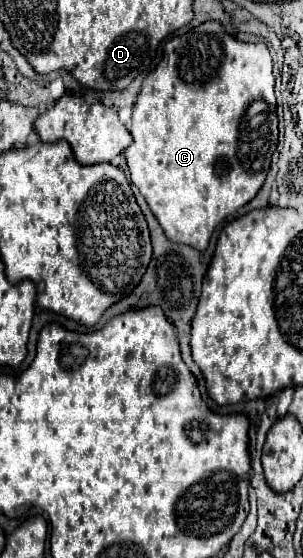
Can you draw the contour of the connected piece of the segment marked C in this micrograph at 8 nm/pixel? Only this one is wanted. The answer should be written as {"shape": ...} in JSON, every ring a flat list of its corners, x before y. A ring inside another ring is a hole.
{"shape":[[204,22,204,24,196,26,194,30,182,34,182,36,174,36,172,40,166,42,164,56,162,56,160,64,146,76,146,80,142,84,142,90,140,90,136,104,134,104,130,134,132,134,132,144,124,152,126,162,130,164,130,178,136,184,136,188,140,190,140,194,146,198,146,202,148,202,150,210,154,212,154,216,158,218,166,238,170,238,172,242,178,242,178,244,194,246,196,250,204,252,208,248,208,242,210,242,214,228,226,216,230,216,232,212,242,208,246,202,250,202,258,194,258,190,262,188,266,174,270,170,270,158,272,158,276,144,278,144,278,114,276,114,276,98,274,98,274,74,272,74,272,58,270,58,266,44,262,44,262,42,258,42,258,44,240,42,234,36,226,34,218,22]]}

